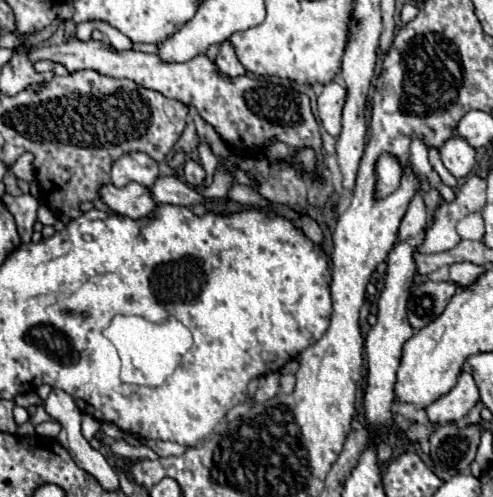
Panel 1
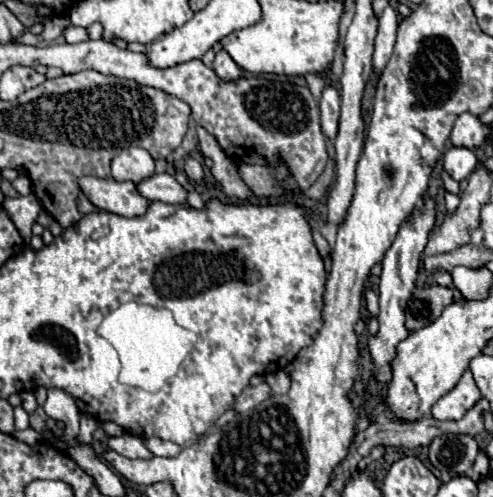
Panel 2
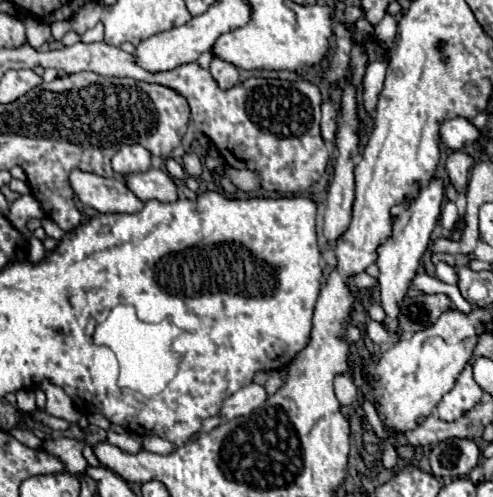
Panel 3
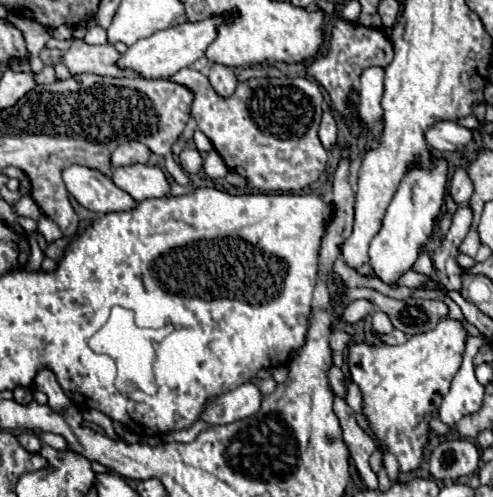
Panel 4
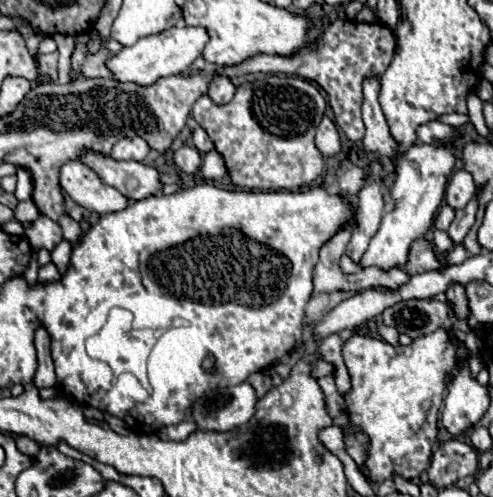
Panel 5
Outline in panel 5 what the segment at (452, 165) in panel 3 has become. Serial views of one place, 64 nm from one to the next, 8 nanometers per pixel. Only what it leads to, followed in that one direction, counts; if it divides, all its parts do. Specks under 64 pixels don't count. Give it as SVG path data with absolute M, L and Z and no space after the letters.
M456 170L446 188L446 202L454 210L460 210L470 202L470 198L474 198L474 194L476 194L476 184L472 176L466 170Z

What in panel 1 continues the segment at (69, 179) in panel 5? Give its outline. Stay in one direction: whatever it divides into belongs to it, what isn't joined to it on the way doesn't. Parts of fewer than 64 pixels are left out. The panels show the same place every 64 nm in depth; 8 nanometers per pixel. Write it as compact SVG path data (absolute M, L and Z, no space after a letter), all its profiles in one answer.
M130 182L124 188L116 188L112 184L106 184L102 190L102 202L114 210L116 214L128 216L128 218L146 218L156 210L156 202L152 198L152 192L136 182Z

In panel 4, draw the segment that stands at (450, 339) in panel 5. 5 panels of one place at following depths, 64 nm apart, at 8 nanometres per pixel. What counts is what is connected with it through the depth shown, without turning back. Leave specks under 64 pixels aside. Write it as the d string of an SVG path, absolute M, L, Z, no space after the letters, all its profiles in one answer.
M446 316L434 330L416 334L402 346L350 346L350 378L362 390L364 414L368 416L380 446L390 448L398 458L402 472L412 472L422 462L422 450L428 440L428 420L432 410L438 410L442 396L448 392L450 382L462 364L468 338L470 334L464 324Z

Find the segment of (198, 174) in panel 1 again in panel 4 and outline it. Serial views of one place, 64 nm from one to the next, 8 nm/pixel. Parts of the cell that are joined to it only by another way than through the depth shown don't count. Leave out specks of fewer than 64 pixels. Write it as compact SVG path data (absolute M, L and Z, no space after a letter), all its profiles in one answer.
M192 148L182 150L182 154L180 154L180 166L182 166L188 174L198 174L200 168L202 168L200 152L198 152L198 150L192 150Z

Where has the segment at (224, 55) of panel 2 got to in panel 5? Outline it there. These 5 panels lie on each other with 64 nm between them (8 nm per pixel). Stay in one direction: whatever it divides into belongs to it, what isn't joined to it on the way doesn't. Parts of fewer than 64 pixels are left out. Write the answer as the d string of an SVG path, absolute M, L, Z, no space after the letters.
M224 74L214 76L212 82L210 82L210 86L208 86L208 94L210 94L212 100L218 102L218 104L232 100L234 92L236 92L236 86L234 86L232 80L230 80L228 76L224 76Z

